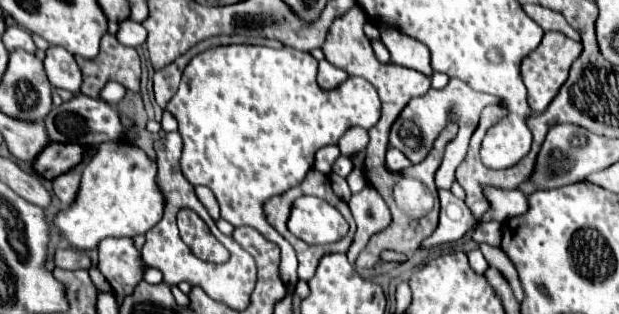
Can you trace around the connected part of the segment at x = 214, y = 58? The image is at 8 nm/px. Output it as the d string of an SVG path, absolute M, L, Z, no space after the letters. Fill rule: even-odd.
M234 44L234 46L220 46L220 48L210 48L198 56L192 58L192 62L186 66L184 70L184 76L182 76L182 82L180 82L180 88L178 92L172 96L172 100L166 104L166 110L176 118L178 122L178 132L184 140L184 148L182 148L182 156L180 156L180 168L182 168L182 174L186 176L186 180L190 180L190 184L194 186L208 186L218 204L220 204L220 214L224 220L228 220L232 226L252 226L256 230L260 230L268 240L274 240L282 254L280 254L280 276L282 276L282 282L286 284L288 290L292 290L298 282L298 274L296 274L296 254L294 254L294 248L290 246L290 242L276 232L274 226L268 224L262 208L264 208L264 202L270 200L270 196L278 196L282 192L286 192L288 188L294 188L298 186L304 176L308 174L308 170L312 168L314 164L314 154L324 148L324 146L336 146L338 140L344 136L344 132L352 126L362 126L364 130L370 130L378 120L380 120L380 114L382 114L382 108L380 108L380 98L376 94L376 90L372 88L370 82L366 82L364 78L358 78L358 76L350 76L344 84L340 84L338 88L334 90L322 90L316 82L316 70L318 70L318 62L316 58L310 54L310 52L298 52L296 48L280 48L280 50L274 50L274 48L266 48L266 46L246 46L246 44Z

